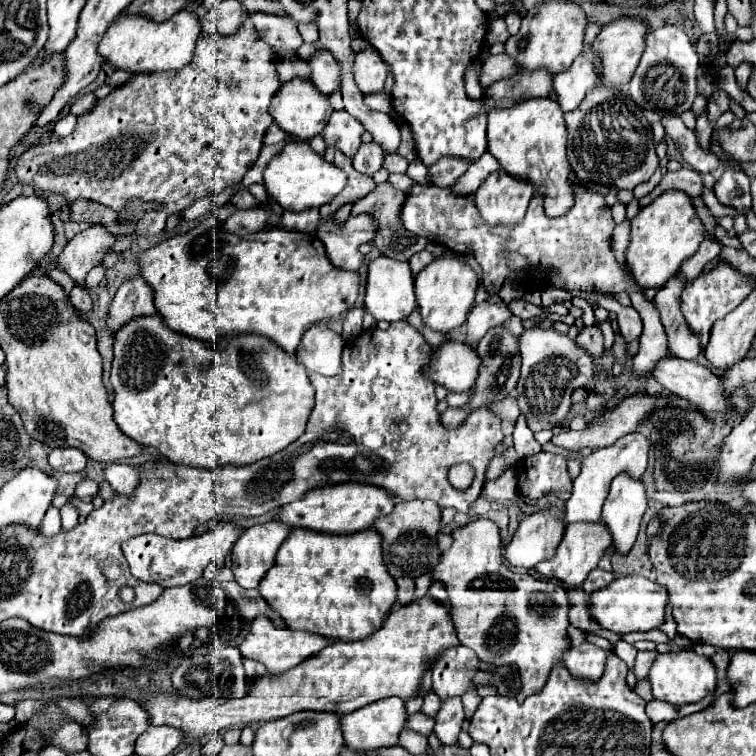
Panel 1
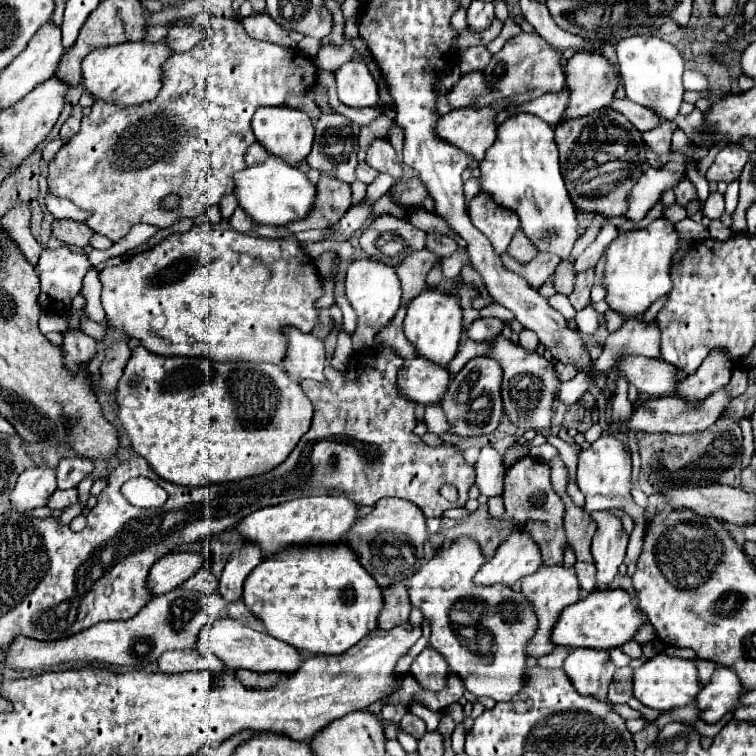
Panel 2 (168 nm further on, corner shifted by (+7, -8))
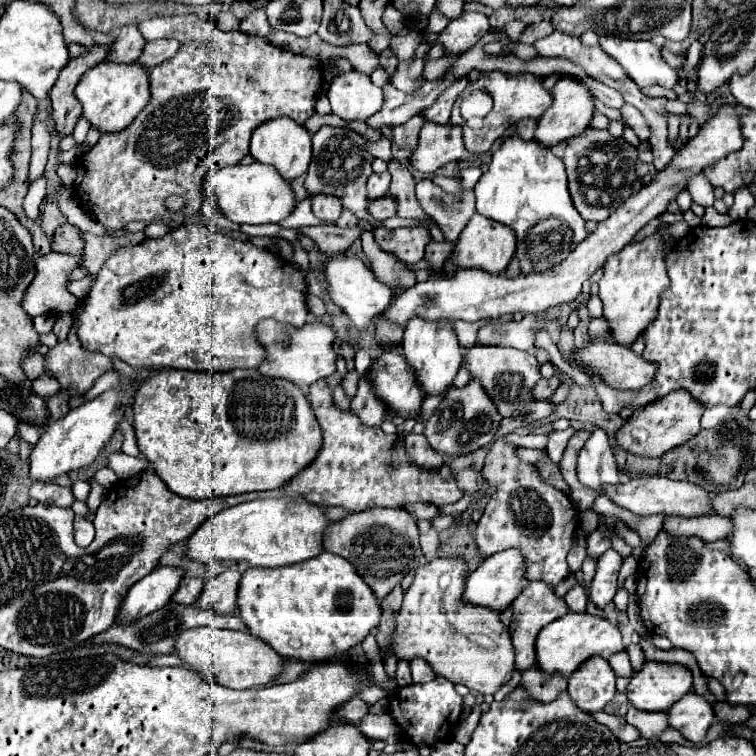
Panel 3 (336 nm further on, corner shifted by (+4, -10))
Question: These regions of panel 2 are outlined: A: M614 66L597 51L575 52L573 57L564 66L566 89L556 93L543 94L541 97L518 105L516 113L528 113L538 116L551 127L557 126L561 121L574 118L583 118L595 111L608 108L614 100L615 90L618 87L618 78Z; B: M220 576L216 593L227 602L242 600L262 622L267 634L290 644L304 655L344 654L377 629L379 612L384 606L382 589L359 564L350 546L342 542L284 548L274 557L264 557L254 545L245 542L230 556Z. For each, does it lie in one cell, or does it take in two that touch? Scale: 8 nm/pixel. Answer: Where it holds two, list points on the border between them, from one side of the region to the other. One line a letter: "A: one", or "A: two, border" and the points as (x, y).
A: two, border (566, 89), (568, 92), (567, 103), (562, 113), (562, 120)
B: two, border (264, 557), (244, 578), (242, 599)

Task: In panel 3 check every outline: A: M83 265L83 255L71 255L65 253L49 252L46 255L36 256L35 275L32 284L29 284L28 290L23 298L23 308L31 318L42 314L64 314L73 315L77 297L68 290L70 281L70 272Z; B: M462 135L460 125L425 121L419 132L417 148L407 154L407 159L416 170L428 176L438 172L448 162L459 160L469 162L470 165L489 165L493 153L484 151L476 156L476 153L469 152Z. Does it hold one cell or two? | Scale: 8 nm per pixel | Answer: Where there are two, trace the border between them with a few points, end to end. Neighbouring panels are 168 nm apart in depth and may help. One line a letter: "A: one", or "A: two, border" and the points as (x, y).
A: one
B: one

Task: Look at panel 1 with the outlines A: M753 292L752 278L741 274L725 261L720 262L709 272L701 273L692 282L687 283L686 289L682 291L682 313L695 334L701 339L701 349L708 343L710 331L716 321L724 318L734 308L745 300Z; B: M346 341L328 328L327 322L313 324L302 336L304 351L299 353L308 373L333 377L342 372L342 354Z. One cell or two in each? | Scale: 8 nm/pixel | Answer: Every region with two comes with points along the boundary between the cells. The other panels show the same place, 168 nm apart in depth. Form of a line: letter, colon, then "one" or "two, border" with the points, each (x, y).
A: one
B: one

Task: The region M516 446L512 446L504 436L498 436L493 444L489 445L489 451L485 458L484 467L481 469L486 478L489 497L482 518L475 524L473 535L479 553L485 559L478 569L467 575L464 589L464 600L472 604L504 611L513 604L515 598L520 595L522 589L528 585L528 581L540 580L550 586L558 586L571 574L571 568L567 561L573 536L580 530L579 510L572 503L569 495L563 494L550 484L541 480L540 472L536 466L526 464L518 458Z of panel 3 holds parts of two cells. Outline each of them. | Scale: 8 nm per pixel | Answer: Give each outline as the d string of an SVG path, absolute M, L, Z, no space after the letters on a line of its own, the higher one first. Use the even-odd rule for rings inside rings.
M502 435L489 445L481 472L487 483L485 496L490 500L482 518L475 524L473 535L479 553L484 557L518 548L527 563L525 578L528 581L544 581L555 587L571 574L567 555L573 536L580 530L579 510L569 495L545 484L536 466L522 462L516 450L516 446L512 446Z
M518 548L506 549L485 557L478 569L467 575L464 600L472 604L493 608L493 610L504 611L513 604L522 589L528 585L528 580L525 578L526 566L525 556L521 555L521 550Z

